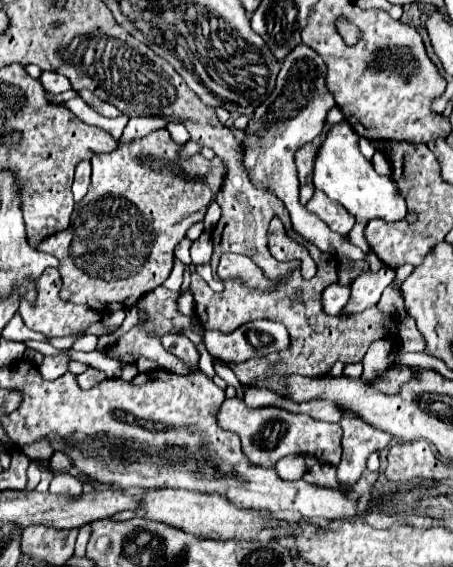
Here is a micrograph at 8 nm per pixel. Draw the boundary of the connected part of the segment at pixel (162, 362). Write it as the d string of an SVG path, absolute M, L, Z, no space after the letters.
M132 328L128 334L124 334L116 344L112 344L108 348L112 354L116 356L124 356L124 354L134 354L134 356L144 356L150 358L154 362L158 362L160 368L168 370L168 372L176 372L176 374L188 374L190 370L184 370L184 364L174 358L172 354L168 354L162 346L158 338L150 338L146 336L140 328Z

